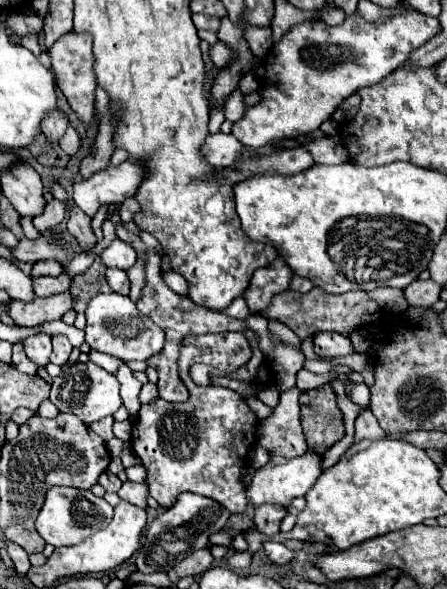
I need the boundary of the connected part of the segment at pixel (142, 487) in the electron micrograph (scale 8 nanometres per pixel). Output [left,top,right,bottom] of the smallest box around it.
[120,482,148,508]

